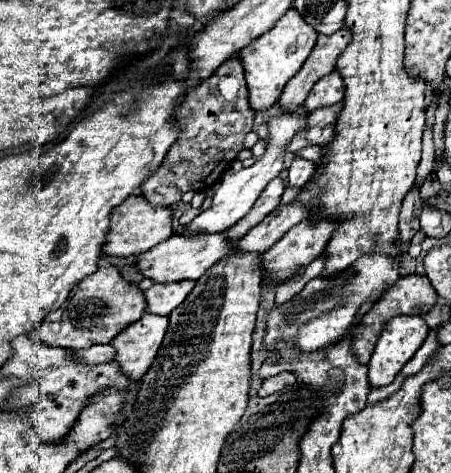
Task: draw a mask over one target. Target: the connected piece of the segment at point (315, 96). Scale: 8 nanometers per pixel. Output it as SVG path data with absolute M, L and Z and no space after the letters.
M335 70L327 76L323 76L309 92L307 100L305 100L305 108L311 112L315 108L321 108L321 106L331 106L331 104L337 104L343 100L343 94L345 94L345 84L343 84L343 78L341 74Z

